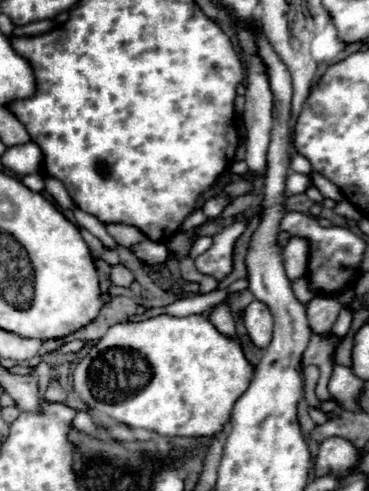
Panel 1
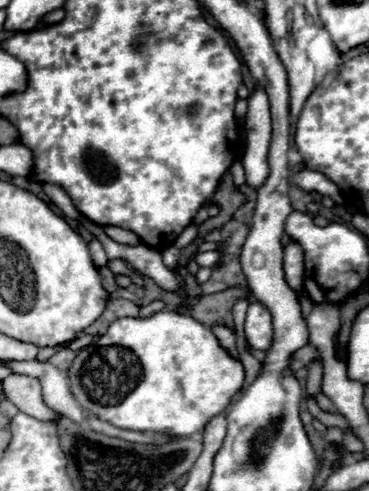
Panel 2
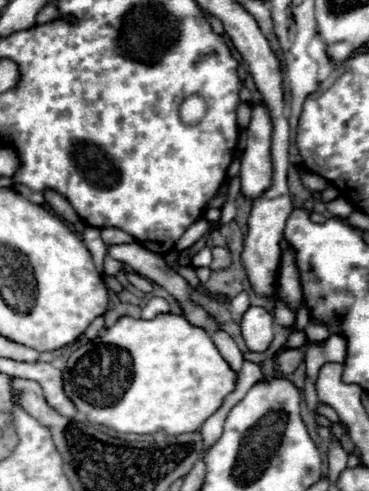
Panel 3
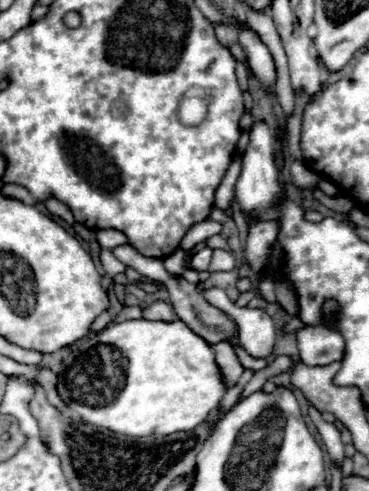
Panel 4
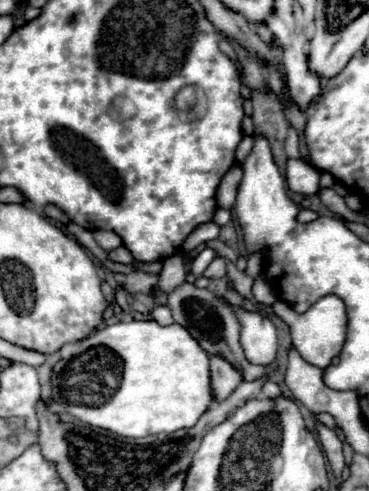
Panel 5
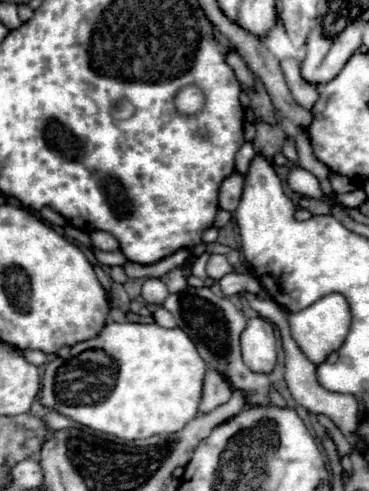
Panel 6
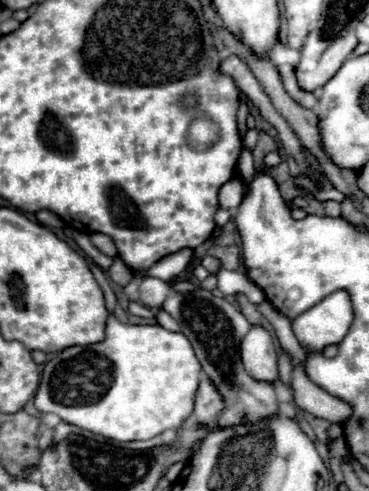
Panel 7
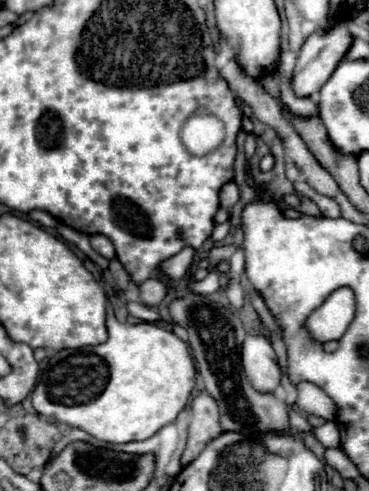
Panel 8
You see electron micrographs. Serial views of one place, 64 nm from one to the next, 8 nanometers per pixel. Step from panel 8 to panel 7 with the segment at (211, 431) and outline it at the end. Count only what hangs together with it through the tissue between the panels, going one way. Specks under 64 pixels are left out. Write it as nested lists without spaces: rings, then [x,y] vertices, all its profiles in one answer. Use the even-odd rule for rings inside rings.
[[[204,378],[200,382],[198,394],[196,394],[196,406],[194,406],[194,418],[200,420],[200,424],[208,424],[208,430],[214,430],[218,426],[216,416],[224,410],[224,398],[216,384],[210,378]]]

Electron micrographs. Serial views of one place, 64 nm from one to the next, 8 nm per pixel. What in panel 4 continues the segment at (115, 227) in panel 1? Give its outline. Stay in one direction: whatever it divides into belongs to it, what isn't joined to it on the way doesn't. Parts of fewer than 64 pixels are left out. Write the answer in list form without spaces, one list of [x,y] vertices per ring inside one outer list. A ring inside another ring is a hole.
[[[98,230],[96,236],[98,236],[98,242],[102,248],[116,248],[116,246],[128,242],[128,238],[120,230]]]

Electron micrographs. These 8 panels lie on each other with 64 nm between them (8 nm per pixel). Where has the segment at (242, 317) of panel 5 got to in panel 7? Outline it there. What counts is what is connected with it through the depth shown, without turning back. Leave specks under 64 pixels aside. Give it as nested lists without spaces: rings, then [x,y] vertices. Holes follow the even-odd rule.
[[[252,326],[244,336],[242,362],[250,376],[256,380],[274,380],[278,376],[278,356],[270,332],[264,326]]]

